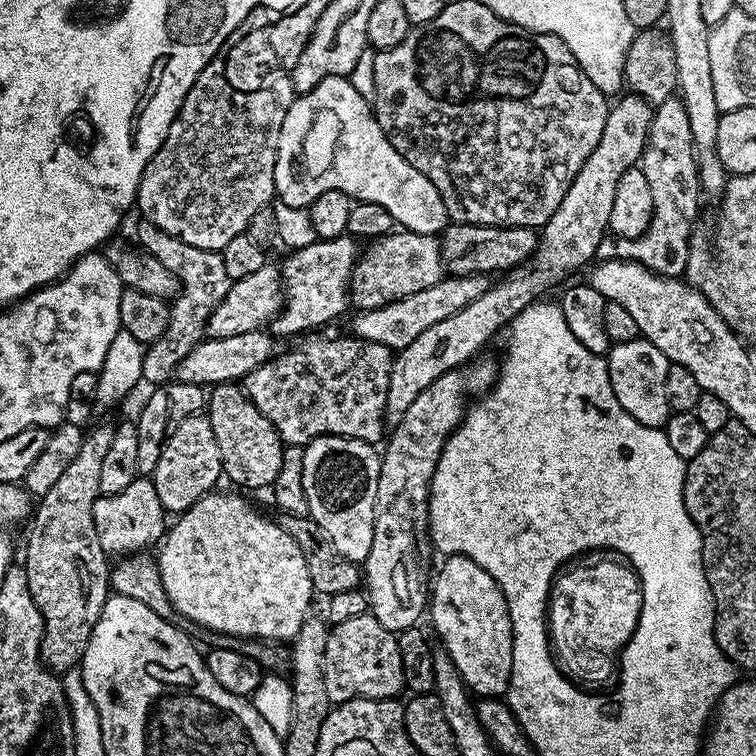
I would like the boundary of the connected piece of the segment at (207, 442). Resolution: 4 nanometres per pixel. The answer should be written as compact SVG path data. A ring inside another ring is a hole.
M197 414L186 418L174 434L162 446L162 458L154 466L150 477L154 490L158 490L158 502L162 502L165 513L179 514L194 502L198 502L222 480L224 463L218 450L218 438L214 438L214 426L210 426L207 415Z

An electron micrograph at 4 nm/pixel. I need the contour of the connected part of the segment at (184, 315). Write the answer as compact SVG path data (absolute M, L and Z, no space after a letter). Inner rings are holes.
M144 222L141 225L141 245L139 244L139 247L147 255L158 258L158 262L162 262L162 266L166 266L166 270L170 270L180 279L180 291L171 305L170 326L166 326L166 334L162 334L162 338L158 338L154 343L145 347L144 357L142 358L143 383L148 384L148 386L159 386L169 383L175 377L176 367L182 362L182 358L186 358L186 354L190 354L190 350L194 350L201 340L205 339L210 314L216 309L218 302L222 302L222 298L226 298L226 294L232 285L232 279L230 274L226 274L226 262L220 252L190 246L178 238L167 236L166 233L158 230L150 223Z

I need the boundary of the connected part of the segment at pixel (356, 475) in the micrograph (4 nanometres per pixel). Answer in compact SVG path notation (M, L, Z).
M319 436L303 445L303 449L302 486L306 486L308 515L322 526L326 538L334 542L334 550L338 550L342 558L350 558L350 562L363 565L374 542L374 502L378 498L381 453L366 441L351 440L348 436Z

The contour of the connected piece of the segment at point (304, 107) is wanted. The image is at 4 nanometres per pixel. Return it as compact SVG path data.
M347 76L322 78L314 90L299 93L290 110L286 110L286 122L282 122L282 134L278 138L274 186L279 203L295 208L307 208L318 194L326 194L326 190L344 192L353 201L378 202L378 206L390 210L393 221L401 229L427 236L436 236L450 223L442 194L438 194L434 182L414 170L414 166L390 146L390 138L386 138L382 126L378 126L370 101L354 90Z

